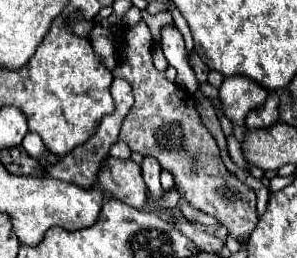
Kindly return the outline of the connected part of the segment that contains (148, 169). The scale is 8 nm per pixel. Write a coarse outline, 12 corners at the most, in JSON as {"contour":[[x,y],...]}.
{"contour":[[144,157],[142,173],[150,197],[160,197],[162,167],[154,157]]}

